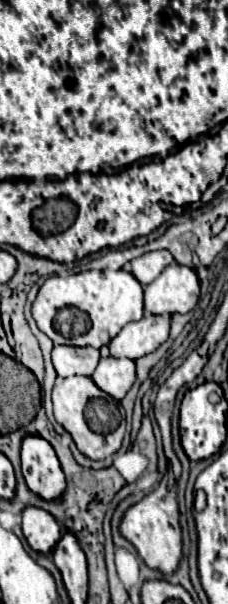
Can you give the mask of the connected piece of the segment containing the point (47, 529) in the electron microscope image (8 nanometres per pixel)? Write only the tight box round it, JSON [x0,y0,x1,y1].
[23,507,61,555]

